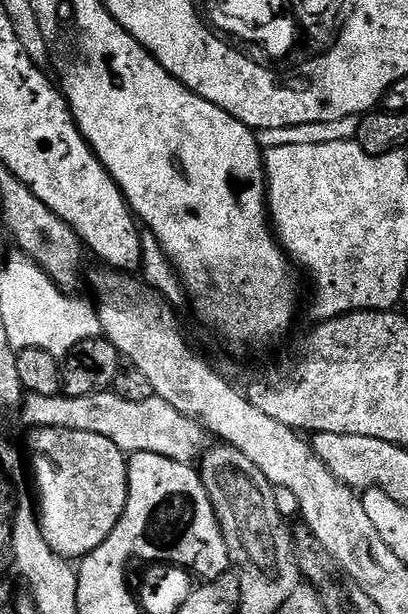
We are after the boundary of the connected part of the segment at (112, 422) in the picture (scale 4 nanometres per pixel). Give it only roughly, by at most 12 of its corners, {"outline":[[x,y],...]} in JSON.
{"outline":[[25,393],[28,428],[195,463],[206,431],[166,400]]}

